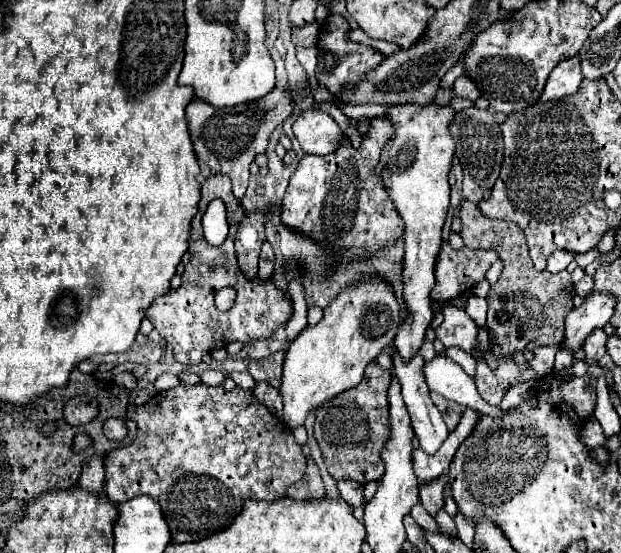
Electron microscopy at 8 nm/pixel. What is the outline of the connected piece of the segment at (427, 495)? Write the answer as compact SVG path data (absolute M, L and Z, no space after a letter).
M441 474L439 478L435 478L427 484L421 484L421 494L419 494L421 504L431 516L435 516L443 508L443 492L445 492L447 482L449 482L447 474Z

